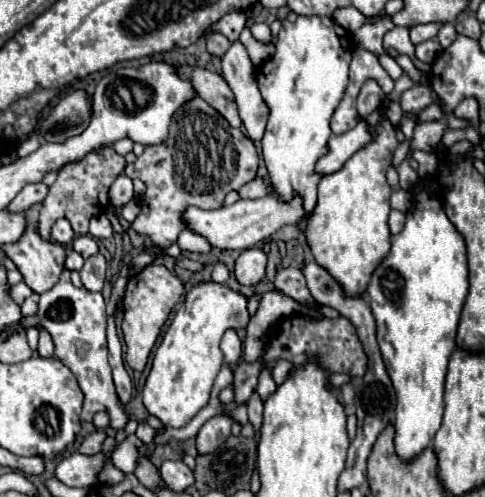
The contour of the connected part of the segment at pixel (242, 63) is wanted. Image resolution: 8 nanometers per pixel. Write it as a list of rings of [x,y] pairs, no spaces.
[[[233,42],[223,56],[223,78],[235,94],[243,126],[251,140],[261,140],[269,110],[255,82],[255,66],[241,42]]]

